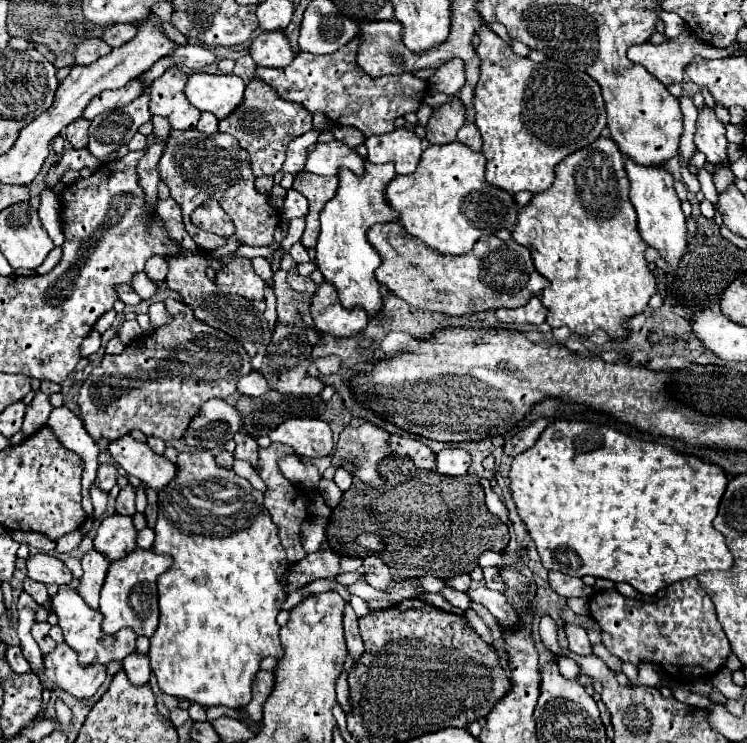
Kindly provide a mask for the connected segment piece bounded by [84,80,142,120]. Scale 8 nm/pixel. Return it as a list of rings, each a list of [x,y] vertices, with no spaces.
[[[132,80],[132,84],[126,84],[124,88],[118,88],[112,92],[104,92],[104,96],[98,96],[96,100],[92,100],[90,106],[84,110],[84,118],[94,120],[102,112],[124,108],[140,94],[142,94],[140,92],[140,80]]]

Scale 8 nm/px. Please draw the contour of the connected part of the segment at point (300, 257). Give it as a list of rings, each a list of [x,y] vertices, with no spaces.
[[[296,242],[296,244],[290,248],[290,256],[294,258],[294,262],[296,262],[296,264],[304,264],[304,262],[308,262],[308,260],[310,260],[308,250],[306,250],[300,242]]]

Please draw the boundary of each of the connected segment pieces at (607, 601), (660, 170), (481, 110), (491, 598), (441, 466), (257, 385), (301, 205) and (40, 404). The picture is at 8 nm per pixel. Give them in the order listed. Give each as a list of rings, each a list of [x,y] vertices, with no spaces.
[[[696,578],[678,582],[676,586],[672,586],[668,590],[668,594],[664,598],[660,598],[656,602],[642,602],[642,600],[626,598],[616,588],[602,590],[602,592],[590,596],[590,614],[602,628],[602,644],[614,656],[618,656],[622,662],[630,662],[634,666],[640,666],[642,662],[658,664],[668,676],[672,676],[680,682],[714,674],[716,670],[720,670],[724,666],[724,656],[730,654],[730,644],[716,618],[714,604],[712,604],[710,596],[702,590],[702,586]]]
[[[632,158],[626,160],[626,174],[630,180],[630,202],[640,222],[640,234],[648,246],[660,250],[662,258],[670,262],[670,272],[674,274],[682,254],[686,252],[686,216],[680,210],[680,200],[674,190],[674,178],[662,164],[642,166]]]
[[[488,26],[480,28],[478,36],[480,44],[476,46],[476,54],[482,60],[482,72],[474,94],[474,124],[484,140],[482,154],[486,156],[486,180],[508,192],[544,192],[552,186],[556,176],[554,170],[560,160],[598,140],[600,132],[606,128],[606,108],[600,86],[586,72],[572,70],[556,60],[544,60],[538,64],[514,54],[512,48]]]
[[[476,588],[476,590],[468,590],[468,596],[472,598],[472,602],[482,602],[496,618],[498,622],[508,630],[508,628],[516,628],[520,624],[520,614],[516,612],[516,608],[508,602],[508,598],[502,592],[496,590],[488,590],[488,588]]]
[[[450,448],[436,454],[436,464],[438,464],[436,470],[446,476],[464,476],[470,468],[470,462],[472,462],[470,452],[462,448]]]
[[[258,370],[244,376],[244,380],[240,380],[240,388],[238,388],[238,392],[246,394],[246,396],[262,396],[270,390],[272,390],[272,386],[268,384],[268,380]]]
[[[290,188],[288,190],[288,196],[284,200],[284,206],[282,206],[284,218],[292,220],[292,218],[298,218],[298,216],[306,216],[306,212],[308,212],[306,198],[300,192],[296,192],[294,188]]]
[[[36,392],[32,404],[26,408],[26,416],[22,424],[24,434],[32,436],[34,432],[38,432],[44,426],[44,422],[48,422],[50,412],[52,412],[52,406],[48,402],[48,396],[44,392]]]

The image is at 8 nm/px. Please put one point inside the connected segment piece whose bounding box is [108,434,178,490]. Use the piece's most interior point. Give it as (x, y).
(136, 458)

